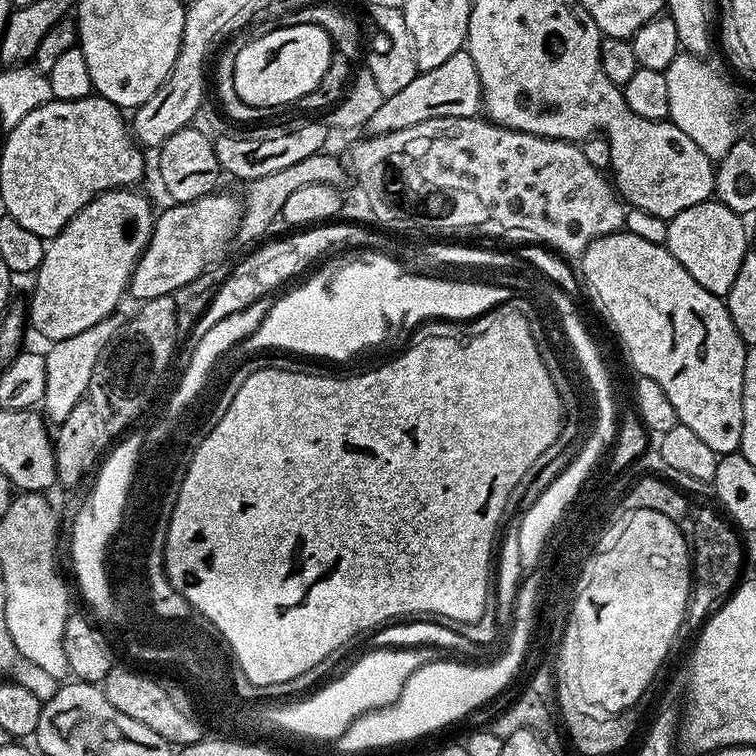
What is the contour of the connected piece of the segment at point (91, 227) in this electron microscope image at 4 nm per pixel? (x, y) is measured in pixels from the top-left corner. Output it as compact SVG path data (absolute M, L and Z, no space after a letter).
M113 188L110 192L104 192L101 196L89 202L57 236L53 236L47 241L44 260L40 264L40 269L34 273L36 289L32 292L32 301L26 304L26 316L30 321L31 331L33 328L38 335L45 336L45 341L51 342L62 338L70 338L73 334L82 334L82 330L90 330L90 326L94 326L94 322L102 322L108 316L113 315L117 311L116 307L119 306L120 299L125 299L128 283L132 280L132 270L136 266L136 261L139 260L140 255L144 252L144 247L150 242L154 223L154 211L152 212L151 202L142 193L136 191L140 190Z

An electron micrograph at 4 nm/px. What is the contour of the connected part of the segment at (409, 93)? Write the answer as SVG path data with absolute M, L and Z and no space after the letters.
M466 50L453 52L437 69L419 71L412 82L398 94L384 98L381 106L371 115L367 131L371 135L386 134L394 130L406 130L406 126L418 126L418 122L430 122L430 118L462 118L475 116L481 111L482 82L478 78L478 66Z

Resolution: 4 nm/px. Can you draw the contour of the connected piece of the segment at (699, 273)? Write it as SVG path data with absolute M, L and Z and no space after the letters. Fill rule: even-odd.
M713 198L698 206L690 206L690 210L682 210L682 214L668 221L668 251L682 262L698 286L721 298L727 297L730 286L734 286L738 266L742 266L742 258L750 250L748 232L740 220L743 220L741 213L730 210Z

